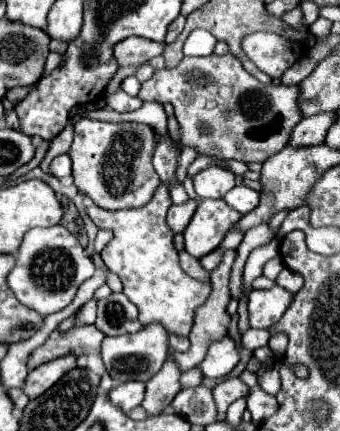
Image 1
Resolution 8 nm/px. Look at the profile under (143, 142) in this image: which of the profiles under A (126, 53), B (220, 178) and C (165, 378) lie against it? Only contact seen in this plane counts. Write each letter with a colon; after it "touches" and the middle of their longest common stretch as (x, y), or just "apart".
A: apart
B: apart
C: apart

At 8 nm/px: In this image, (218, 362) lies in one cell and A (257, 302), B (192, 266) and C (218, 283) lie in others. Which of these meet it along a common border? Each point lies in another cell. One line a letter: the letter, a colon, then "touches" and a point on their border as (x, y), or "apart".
A: apart
B: apart
C: touches (208, 348)

